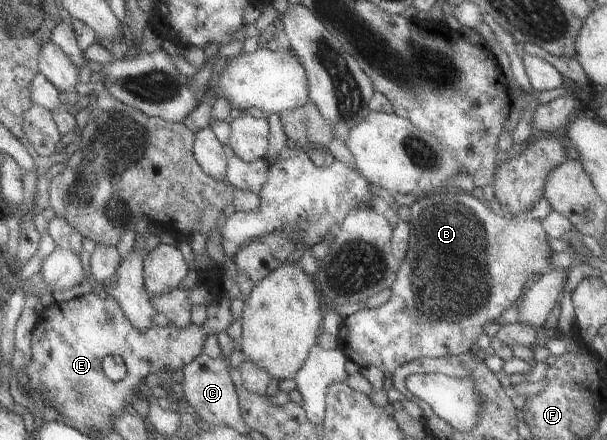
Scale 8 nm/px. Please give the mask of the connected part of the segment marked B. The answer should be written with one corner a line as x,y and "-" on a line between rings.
436,191
430,195
424,195
418,198
410,207
410,217
407,221
409,225
409,244
404,259
399,264
399,270
396,272
395,280
392,282
392,294
388,301
376,309
362,309
343,319
340,331
337,334
338,348
340,348
347,359
351,359
360,368
366,368
374,365
384,373
393,373
401,365
410,363
415,359
435,358
438,356
455,356
465,354
471,348
476,346
478,337
484,333
484,324
492,322
496,317
500,317
504,311
514,305
518,299
522,288
532,275
536,273
544,274
549,270
548,258
556,253
546,243
544,236
547,234
540,220
534,218
530,212
520,214
497,213
489,210
477,198
465,191

